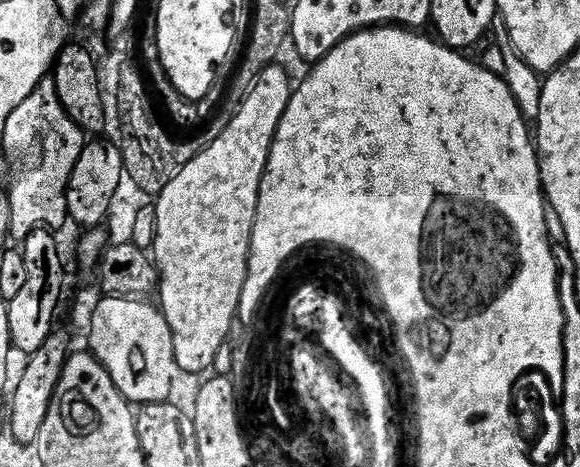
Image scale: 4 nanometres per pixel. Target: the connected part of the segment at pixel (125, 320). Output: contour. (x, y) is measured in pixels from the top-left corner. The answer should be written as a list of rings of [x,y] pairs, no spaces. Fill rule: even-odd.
[[[104,296],[94,311],[91,329],[86,335],[87,347],[93,356],[100,361],[102,367],[110,374],[117,390],[133,405],[163,404],[172,392],[172,383],[178,377],[176,359],[170,326],[166,322],[164,313],[155,303],[147,304],[144,298],[129,298],[127,296]]]

